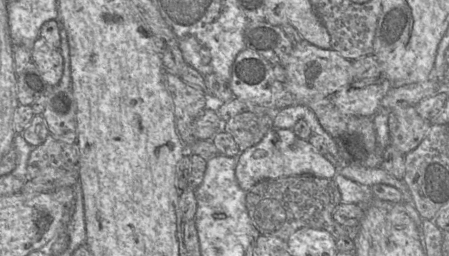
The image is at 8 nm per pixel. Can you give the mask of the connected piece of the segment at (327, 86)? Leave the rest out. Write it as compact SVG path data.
M306 40L293 46L285 63L287 89L300 103L307 103L315 96L331 97L350 83L352 62L332 49L319 48Z

